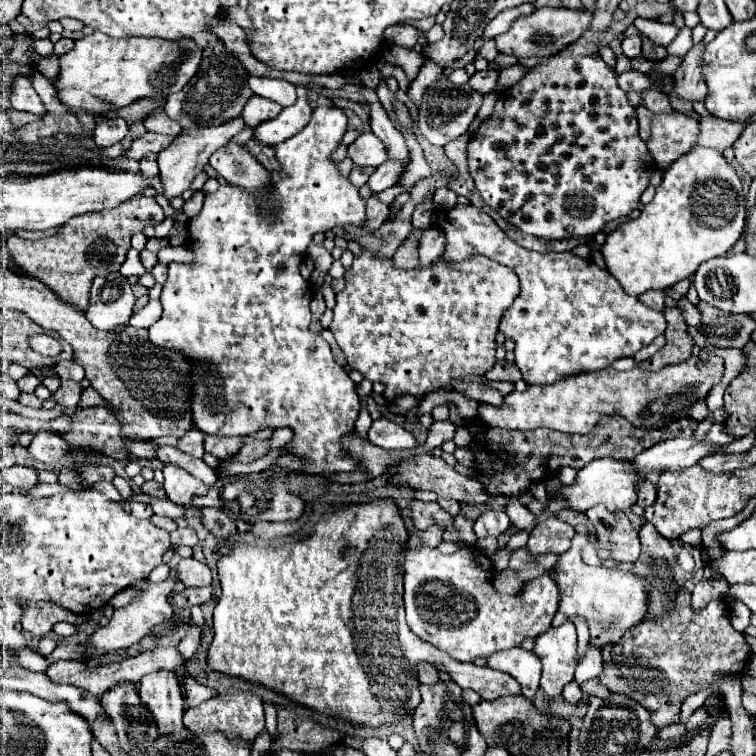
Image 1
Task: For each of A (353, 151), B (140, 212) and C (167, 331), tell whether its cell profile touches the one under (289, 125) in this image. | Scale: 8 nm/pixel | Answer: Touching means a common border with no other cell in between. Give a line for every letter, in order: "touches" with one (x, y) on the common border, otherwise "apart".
A: apart
B: apart
C: touches (297, 132)

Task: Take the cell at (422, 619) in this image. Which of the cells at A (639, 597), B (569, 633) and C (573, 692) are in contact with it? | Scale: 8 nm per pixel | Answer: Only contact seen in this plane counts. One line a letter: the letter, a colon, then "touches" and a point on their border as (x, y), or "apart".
A: touches (558, 598)
B: touches (544, 631)
C: apart

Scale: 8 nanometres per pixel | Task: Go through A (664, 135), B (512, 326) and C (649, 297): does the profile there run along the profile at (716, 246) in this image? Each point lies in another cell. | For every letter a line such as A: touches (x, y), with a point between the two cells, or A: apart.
A: touches (678, 157)
B: touches (621, 284)
C: touches (650, 289)

